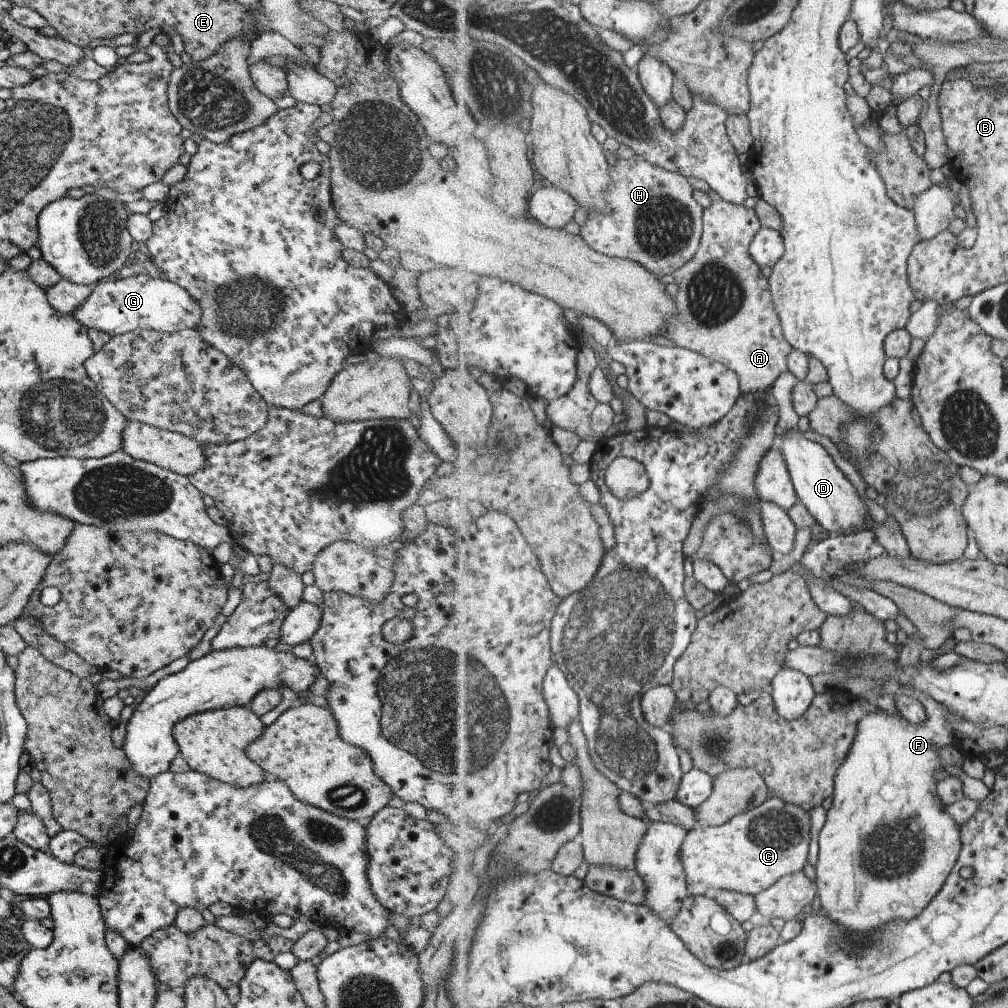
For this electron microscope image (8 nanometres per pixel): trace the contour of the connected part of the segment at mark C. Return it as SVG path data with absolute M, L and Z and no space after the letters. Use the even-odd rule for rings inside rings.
M770 797L761 806L738 814L732 821L718 826L699 826L688 832L681 849L681 858L686 870L690 896L710 895L721 889L758 895L771 888L781 878L801 873L807 866L811 844L811 814L802 806L785 802L785 799Z

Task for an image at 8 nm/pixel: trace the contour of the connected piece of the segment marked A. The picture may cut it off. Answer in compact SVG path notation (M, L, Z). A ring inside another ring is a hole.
M721 199L720 202L714 202L710 207L707 207L704 210L704 234L700 242L700 248L687 264L684 264L673 274L673 277L675 278L674 282L679 286L679 292L676 296L678 309L680 310L679 314L677 314L675 320L671 320L671 322L669 322L669 324L667 324L667 326L665 326L665 328L663 328L658 334L672 341L677 347L688 348L700 352L701 354L708 356L714 362L723 363L731 370L734 370L737 373L740 389L743 395L746 395L747 393L754 395L763 394L765 391L770 393L775 381L786 371L785 358L787 358L787 356L789 356L795 349L784 333L781 317L776 309L776 304L774 303L770 280L761 275L761 267L757 264L756 259L752 257L750 251L751 243L761 229L762 227L761 224L759 224L759 218L757 218L754 209L745 208L745 206L726 201L725 199Z

